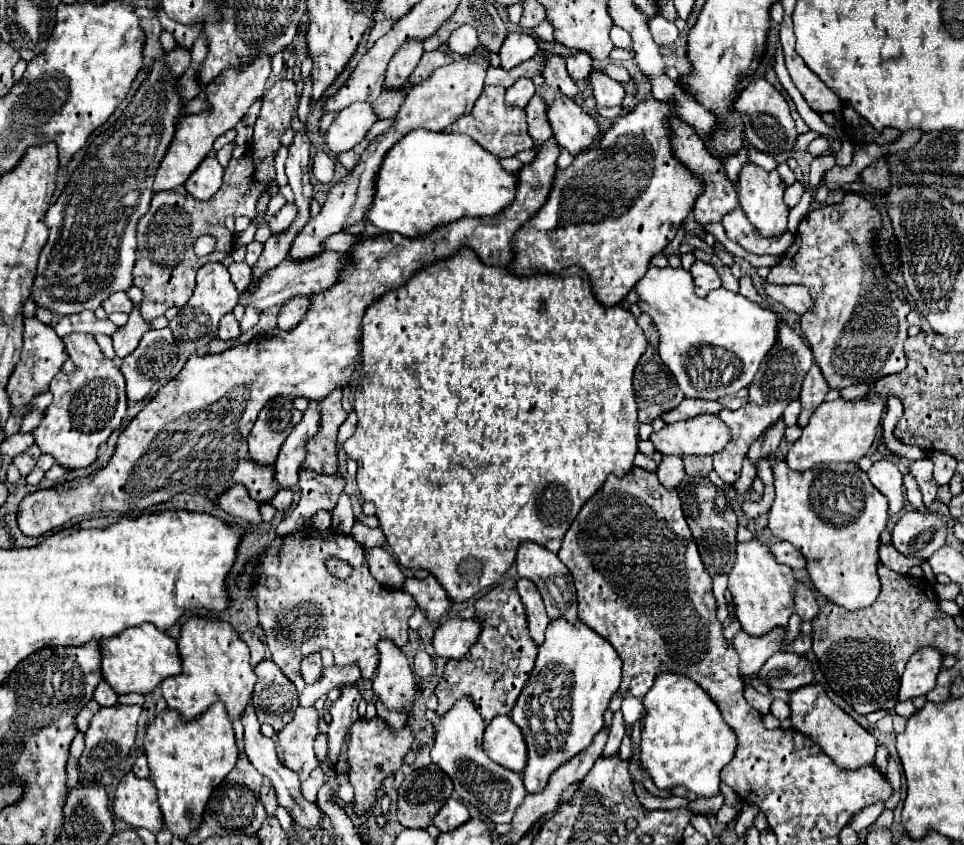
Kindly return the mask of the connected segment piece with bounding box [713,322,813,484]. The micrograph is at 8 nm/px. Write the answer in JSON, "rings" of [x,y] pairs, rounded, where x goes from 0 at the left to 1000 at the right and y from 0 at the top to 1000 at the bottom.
{"rings":[[[810,381],[806,407],[794,421],[781,454],[777,457],[777,476],[771,483],[762,485],[762,488],[750,483],[744,490],[758,507],[756,525],[748,535],[744,535],[744,540],[740,540],[740,556],[748,563],[750,570],[760,573],[767,566],[769,547],[771,547],[779,523],[785,521],[794,511],[794,507],[798,507],[802,499],[806,499],[810,495],[814,480],[829,469],[833,445],[837,443],[841,431],[843,431],[843,419],[841,419],[841,412],[837,409],[837,405],[831,398],[827,398],[814,381]]]}

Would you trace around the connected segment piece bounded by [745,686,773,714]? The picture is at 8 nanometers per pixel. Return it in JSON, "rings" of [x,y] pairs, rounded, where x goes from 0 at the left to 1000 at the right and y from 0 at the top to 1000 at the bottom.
{"rings":[[[775,812],[775,814],[773,814],[773,828],[775,828],[781,838],[785,838],[789,845],[796,845],[796,843],[798,843],[798,836],[800,836],[800,831],[802,831],[802,826],[800,826],[800,824],[787,821],[787,819],[785,819],[785,817],[781,817],[779,812]]]}

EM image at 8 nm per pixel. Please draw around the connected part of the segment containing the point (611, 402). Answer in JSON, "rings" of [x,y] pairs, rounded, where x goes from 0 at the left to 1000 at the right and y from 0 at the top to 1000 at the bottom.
{"rings":[[[478,293],[470,303],[457,305],[453,310],[433,320],[424,329],[420,341],[410,341],[406,346],[399,346],[393,355],[389,355],[379,367],[379,374],[377,374],[377,381],[374,381],[374,447],[372,447],[372,454],[368,459],[368,473],[366,473],[366,483],[370,488],[372,499],[370,499],[368,514],[356,525],[356,533],[358,533],[358,537],[362,542],[366,542],[372,549],[372,556],[370,556],[372,582],[374,582],[374,587],[379,592],[389,596],[389,604],[391,604],[389,611],[393,613],[395,627],[399,630],[399,637],[401,637],[401,644],[408,651],[408,656],[414,663],[414,667],[420,670],[420,672],[428,672],[428,675],[433,675],[433,672],[445,675],[455,686],[455,691],[462,696],[462,701],[466,703],[466,708],[470,712],[482,712],[482,710],[489,710],[489,708],[501,703],[501,698],[511,693],[528,675],[528,670],[532,667],[534,653],[536,653],[540,641],[551,639],[551,641],[557,641],[557,644],[565,644],[572,637],[582,639],[586,634],[590,620],[594,618],[594,611],[599,611],[603,599],[623,578],[623,573],[628,570],[630,561],[644,563],[646,559],[655,556],[655,551],[657,551],[657,540],[661,535],[663,516],[661,516],[661,478],[659,478],[659,469],[657,469],[655,447],[657,447],[657,438],[659,438],[663,424],[667,421],[669,412],[671,412],[671,400],[669,400],[665,386],[661,383],[659,374],[652,367],[648,367],[644,360],[640,360],[640,362],[626,362],[617,353],[617,348],[615,348],[615,338],[613,338],[611,324],[607,324],[607,322],[599,322],[599,324],[555,324],[555,327],[545,329],[545,327],[530,324],[526,317],[516,317],[516,315],[499,312],[497,303],[489,293]]]}

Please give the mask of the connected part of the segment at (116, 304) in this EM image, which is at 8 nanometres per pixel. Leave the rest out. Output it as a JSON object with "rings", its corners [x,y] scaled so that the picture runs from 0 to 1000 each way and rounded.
{"rings":[[[121,346],[121,348],[115,348],[109,355],[109,360],[105,360],[105,362],[111,372],[115,372],[115,369],[132,369],[134,372],[136,364],[138,364],[138,357],[132,353],[130,346]]]}

